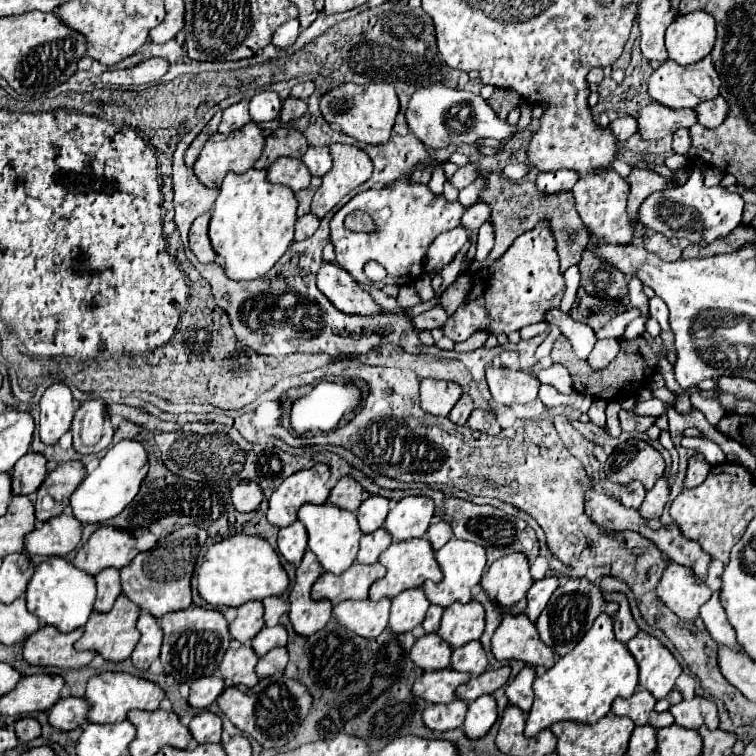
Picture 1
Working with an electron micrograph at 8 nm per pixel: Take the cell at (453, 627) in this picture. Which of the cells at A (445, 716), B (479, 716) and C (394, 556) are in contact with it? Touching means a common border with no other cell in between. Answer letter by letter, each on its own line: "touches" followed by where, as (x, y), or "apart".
A: apart
B: apart
C: apart

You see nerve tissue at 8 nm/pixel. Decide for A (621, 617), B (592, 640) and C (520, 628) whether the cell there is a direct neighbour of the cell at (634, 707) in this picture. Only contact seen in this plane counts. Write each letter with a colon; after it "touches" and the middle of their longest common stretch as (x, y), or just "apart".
A: apart
B: touches (622, 697)
C: apart

